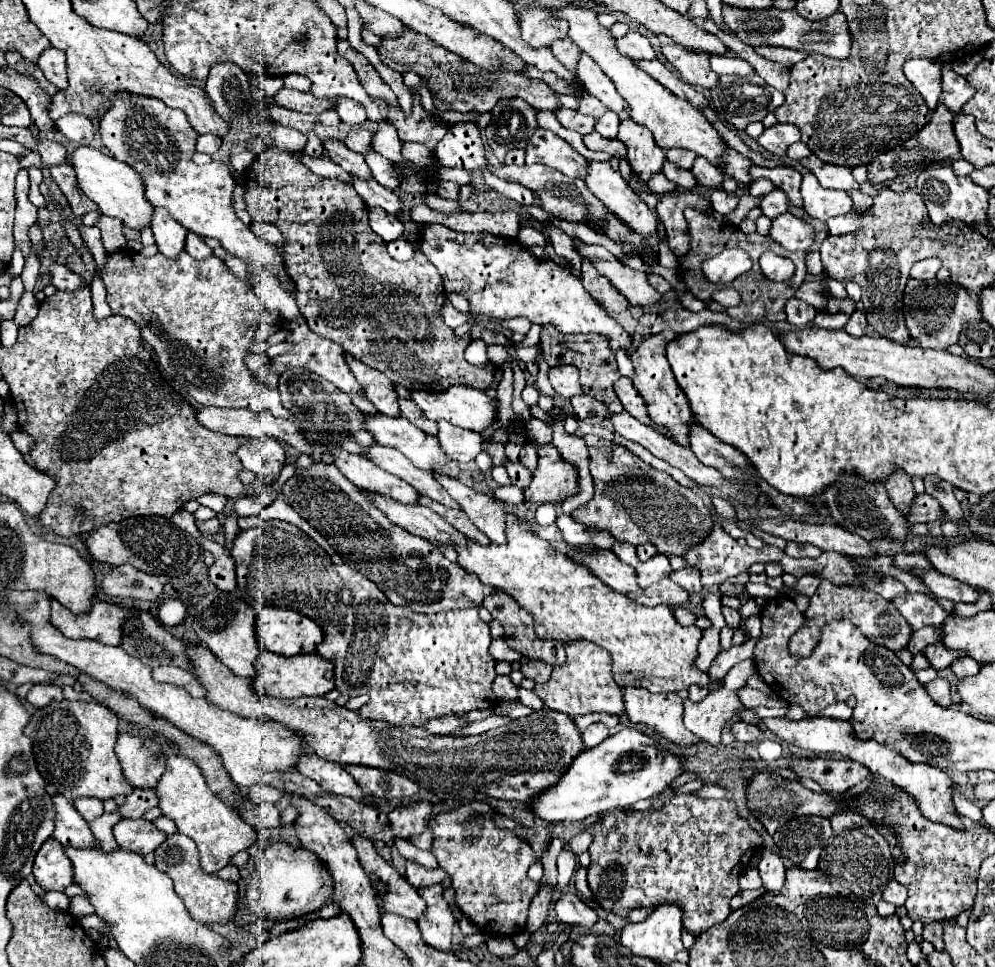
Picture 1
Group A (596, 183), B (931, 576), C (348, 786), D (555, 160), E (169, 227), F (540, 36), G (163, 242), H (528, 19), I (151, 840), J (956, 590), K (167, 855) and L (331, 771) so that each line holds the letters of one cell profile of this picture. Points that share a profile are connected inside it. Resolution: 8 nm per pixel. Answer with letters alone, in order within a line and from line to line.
A
B J
C L
D
E G
F H
I
K

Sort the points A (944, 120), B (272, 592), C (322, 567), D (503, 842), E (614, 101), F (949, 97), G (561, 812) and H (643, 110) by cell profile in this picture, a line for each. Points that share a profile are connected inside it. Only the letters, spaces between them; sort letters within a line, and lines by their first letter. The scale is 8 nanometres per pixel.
A
B C
D
E
F
G
H

